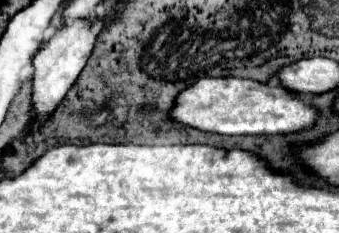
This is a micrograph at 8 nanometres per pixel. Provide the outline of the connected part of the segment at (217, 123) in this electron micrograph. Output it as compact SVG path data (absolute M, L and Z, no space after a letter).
M202 78L176 98L172 118L204 132L230 136L242 134L276 136L314 128L318 112L310 102L294 96L280 84L262 84L256 80L240 78Z

